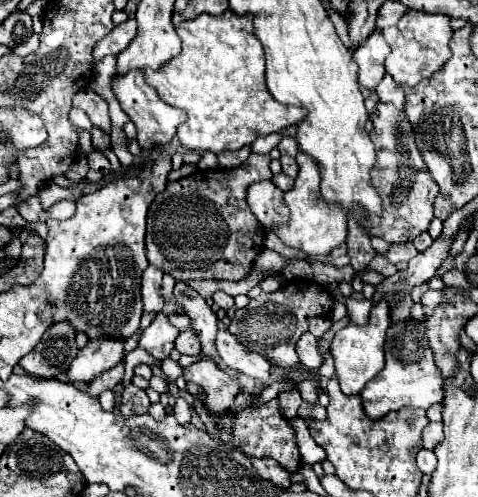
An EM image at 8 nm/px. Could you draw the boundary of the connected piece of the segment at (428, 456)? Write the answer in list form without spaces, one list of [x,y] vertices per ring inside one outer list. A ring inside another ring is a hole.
[[[419,450],[417,452],[417,466],[423,474],[431,474],[435,468],[437,468],[437,458],[435,458],[435,452],[431,450]]]

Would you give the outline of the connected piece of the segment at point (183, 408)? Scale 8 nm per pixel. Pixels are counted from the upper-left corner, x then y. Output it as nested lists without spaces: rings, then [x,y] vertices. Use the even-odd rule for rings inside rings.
[[[182,397],[176,400],[175,406],[173,407],[174,416],[177,421],[181,424],[186,424],[191,421],[192,418],[192,407]]]

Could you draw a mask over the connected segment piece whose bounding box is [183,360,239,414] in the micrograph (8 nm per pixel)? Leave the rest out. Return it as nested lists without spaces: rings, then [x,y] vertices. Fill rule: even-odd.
[[[199,360],[183,368],[183,377],[205,392],[205,406],[211,414],[225,412],[239,392],[237,378],[223,372],[213,360]]]

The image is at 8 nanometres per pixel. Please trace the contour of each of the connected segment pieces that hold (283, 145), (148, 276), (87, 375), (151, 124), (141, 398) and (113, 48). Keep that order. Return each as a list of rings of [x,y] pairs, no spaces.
[[[283,136],[277,148],[279,148],[279,152],[285,154],[285,156],[297,156],[297,152],[299,152],[297,142],[295,142],[295,138],[291,138],[291,136]]]
[[[147,266],[141,276],[141,300],[145,312],[161,312],[163,300],[161,300],[161,278],[163,272],[157,266]]]
[[[91,340],[67,370],[69,384],[93,382],[95,376],[111,370],[123,360],[123,340]]]
[[[131,70],[131,72],[125,72],[125,74],[115,74],[113,80],[111,80],[111,88],[113,88],[113,94],[115,98],[119,100],[121,108],[125,110],[125,114],[135,122],[137,126],[137,142],[143,150],[149,150],[153,146],[163,146],[163,144],[169,144],[177,132],[177,126],[183,124],[187,120],[185,112],[181,112],[179,108],[173,108],[169,104],[165,104],[155,88],[151,88],[149,84],[145,84],[143,80],[143,72],[141,70]]]
[[[129,384],[123,392],[123,402],[121,402],[121,414],[125,418],[131,418],[131,416],[137,416],[137,414],[147,414],[151,402],[145,394],[145,390],[137,388],[135,384]]]
[[[129,18],[127,22],[115,26],[93,50],[93,66],[97,66],[105,56],[109,54],[119,54],[121,50],[125,50],[131,40],[135,38],[137,34],[137,20],[135,18]]]

